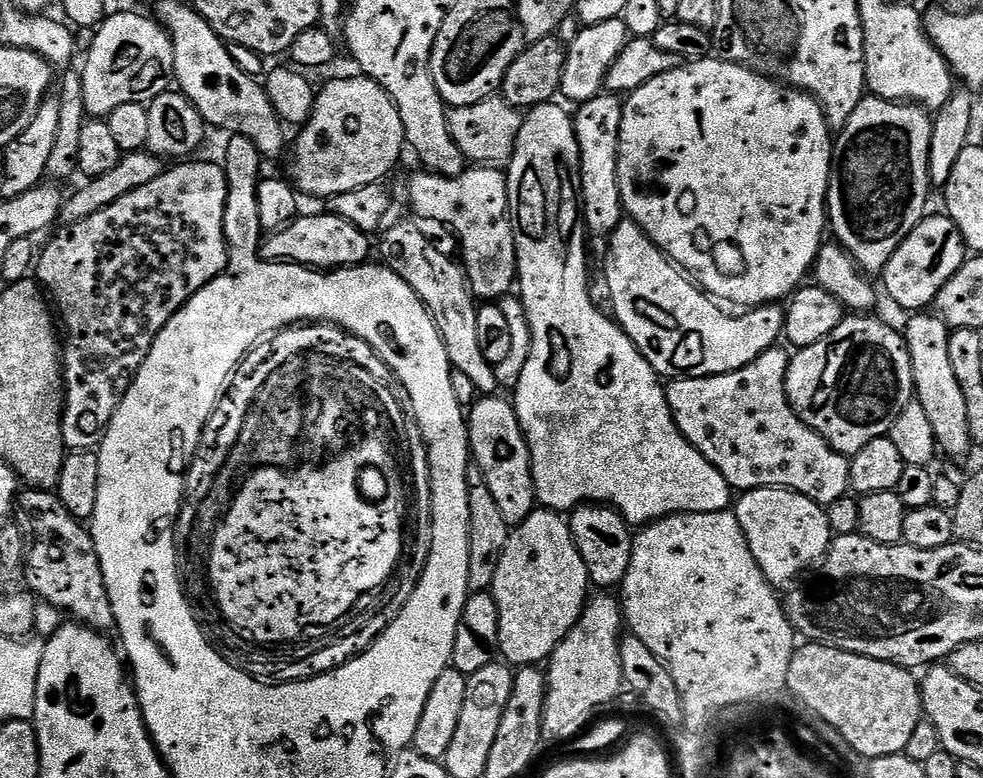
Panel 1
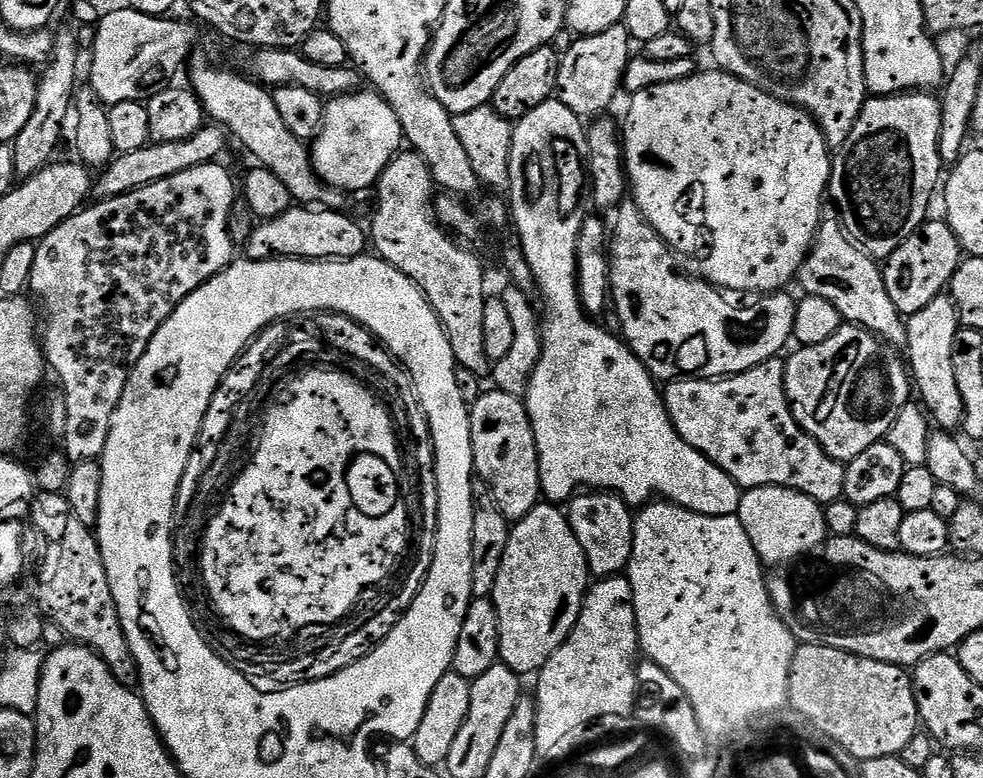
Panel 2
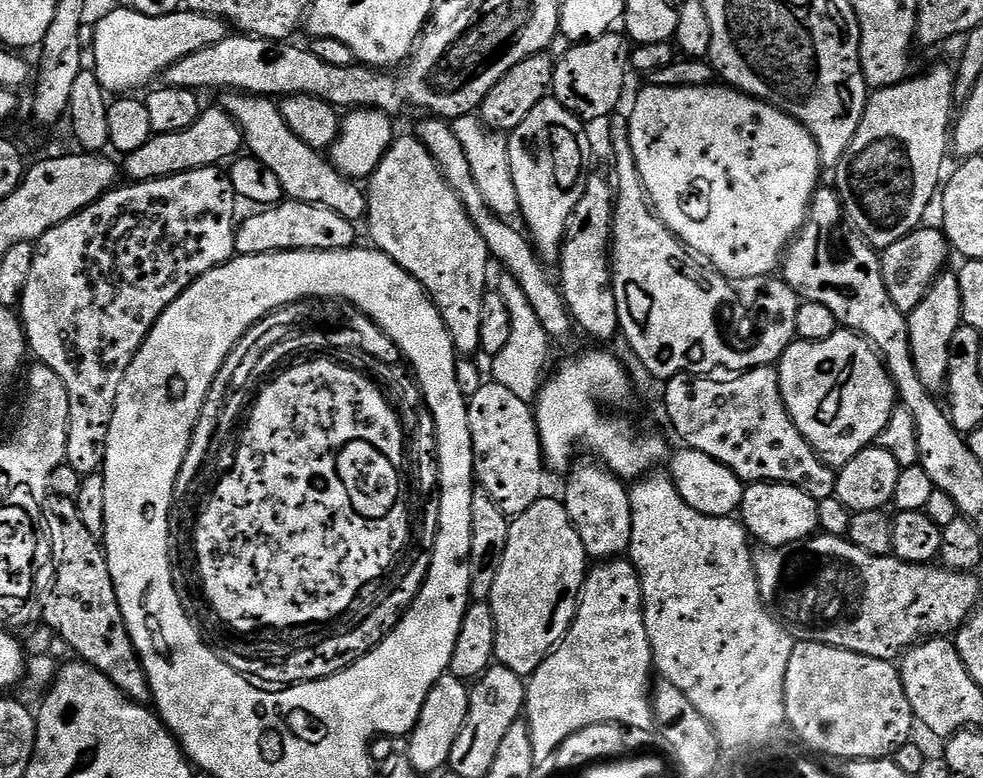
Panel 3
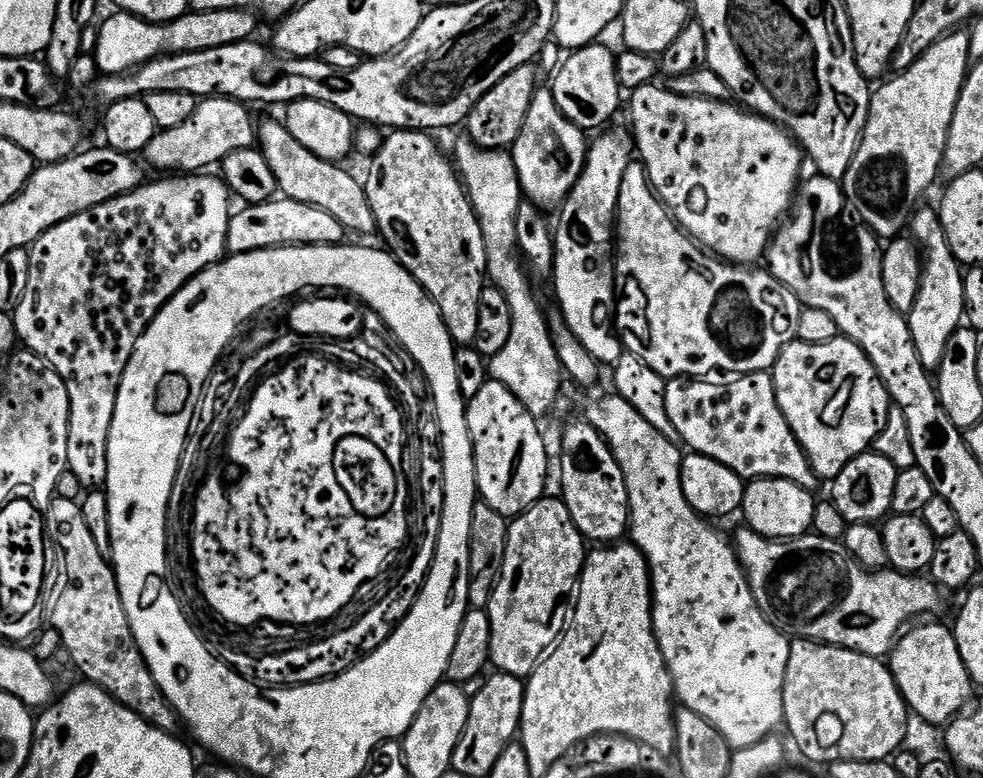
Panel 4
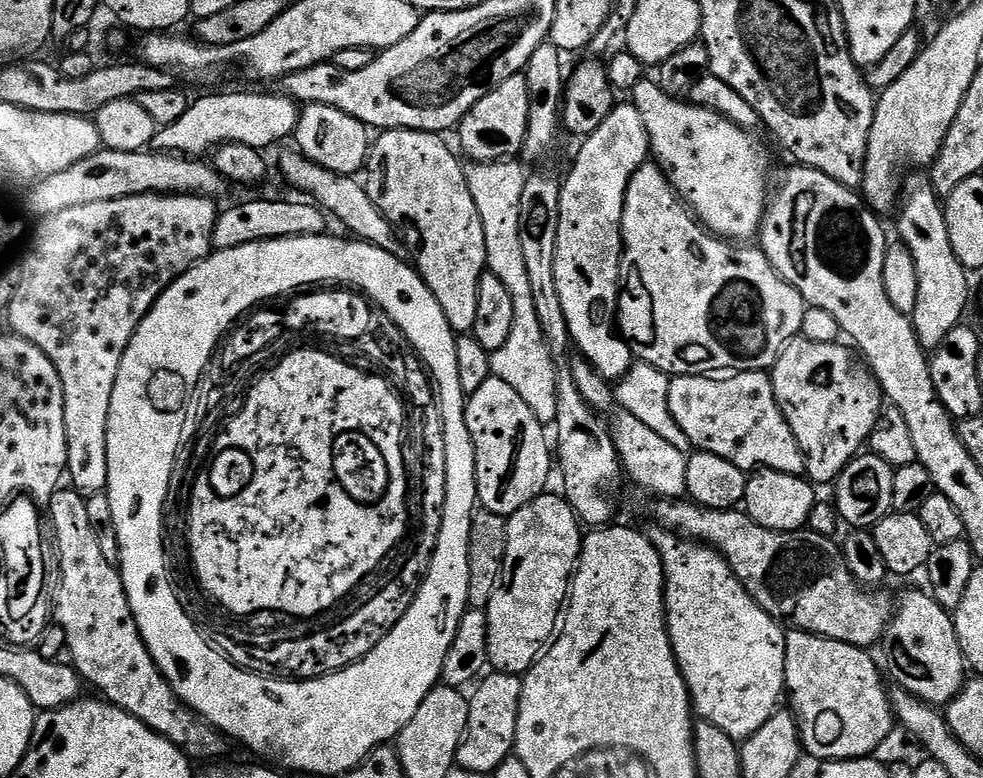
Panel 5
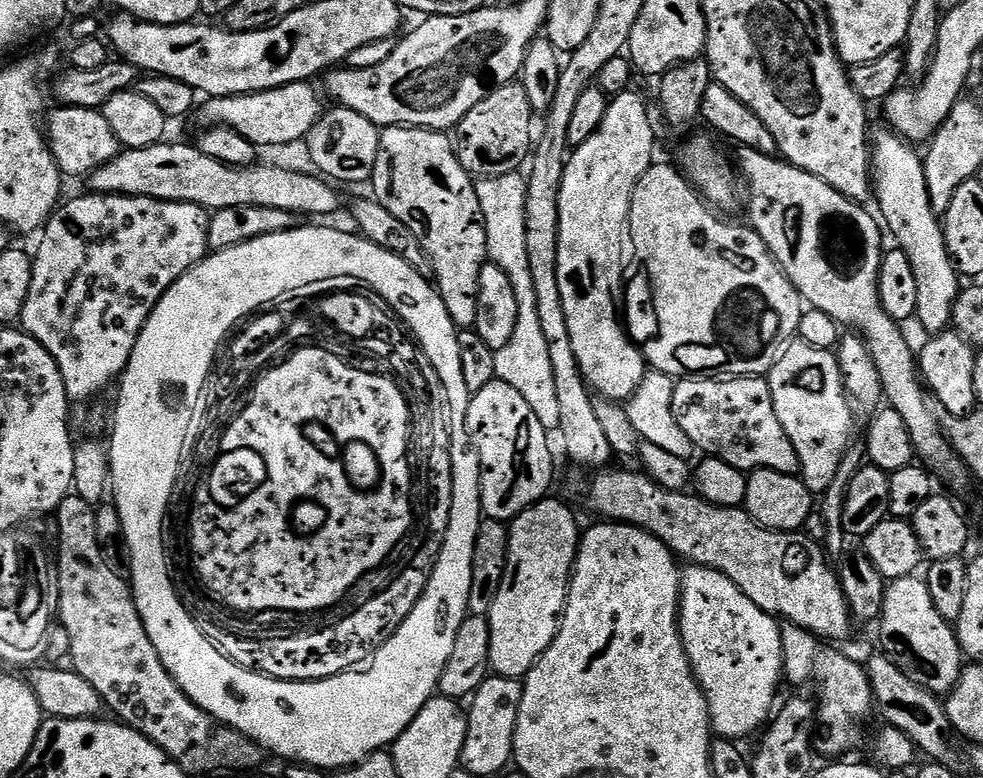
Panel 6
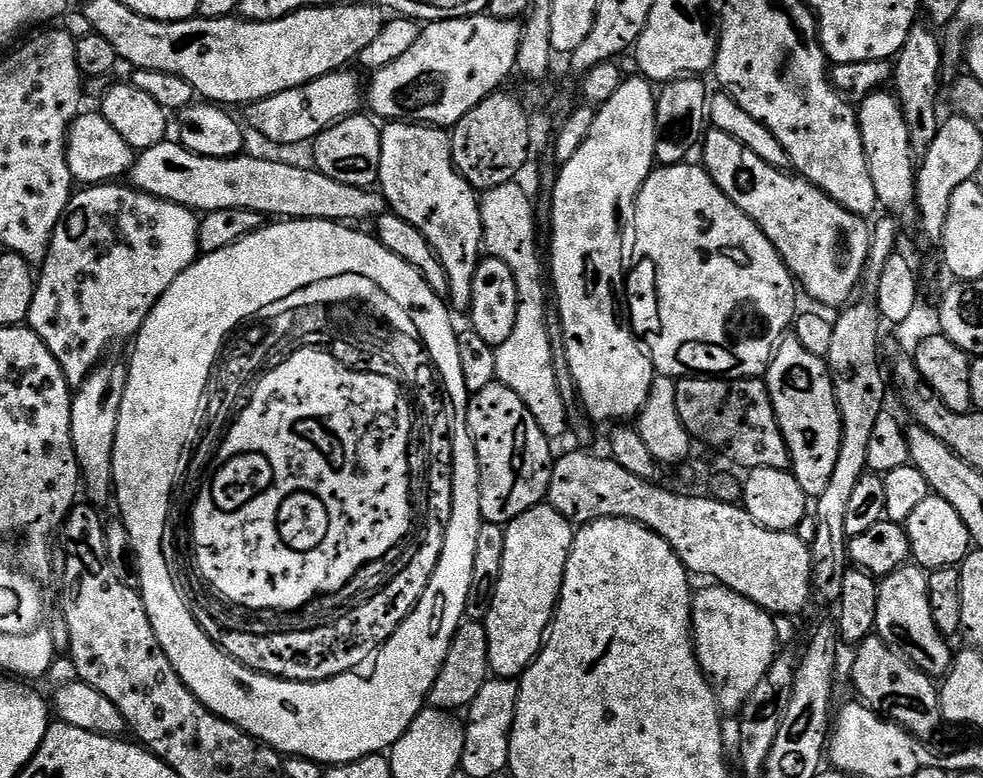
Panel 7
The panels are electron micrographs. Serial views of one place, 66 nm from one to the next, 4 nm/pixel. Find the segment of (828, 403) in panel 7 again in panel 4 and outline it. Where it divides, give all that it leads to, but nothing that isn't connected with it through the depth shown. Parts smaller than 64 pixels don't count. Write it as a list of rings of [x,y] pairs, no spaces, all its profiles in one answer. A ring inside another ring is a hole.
[[[797,338],[781,350],[776,365],[770,371],[778,406],[821,481],[835,480],[850,461],[875,445],[876,436],[886,426],[890,411],[888,391],[868,355],[853,340],[837,338],[830,342],[811,344]]]

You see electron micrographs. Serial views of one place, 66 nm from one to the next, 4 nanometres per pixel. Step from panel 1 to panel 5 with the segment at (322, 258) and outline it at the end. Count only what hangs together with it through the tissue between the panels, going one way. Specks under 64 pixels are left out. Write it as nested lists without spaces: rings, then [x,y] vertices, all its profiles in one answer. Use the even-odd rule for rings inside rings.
[[[248,200],[219,213],[216,220],[214,244],[217,249],[241,248],[263,240],[281,240],[291,236],[325,235],[329,217],[323,208],[312,202],[299,204],[296,200]]]

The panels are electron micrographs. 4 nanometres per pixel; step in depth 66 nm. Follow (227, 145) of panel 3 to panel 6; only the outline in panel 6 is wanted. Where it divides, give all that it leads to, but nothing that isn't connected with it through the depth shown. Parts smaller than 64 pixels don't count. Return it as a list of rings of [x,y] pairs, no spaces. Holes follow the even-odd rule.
[[[301,82],[241,96],[213,96],[199,105],[198,113],[205,120],[205,125],[238,130],[238,134],[256,145],[257,149],[275,149],[283,143],[305,139],[319,122],[322,115],[321,93],[316,93],[312,86],[311,83]]]

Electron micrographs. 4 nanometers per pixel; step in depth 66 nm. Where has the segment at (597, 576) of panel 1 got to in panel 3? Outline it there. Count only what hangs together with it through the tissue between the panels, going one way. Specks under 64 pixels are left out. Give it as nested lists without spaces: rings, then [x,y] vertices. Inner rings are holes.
[[[599,463],[573,467],[567,477],[562,503],[586,554],[596,562],[607,562],[623,557],[630,546],[632,533],[632,503],[625,481]]]

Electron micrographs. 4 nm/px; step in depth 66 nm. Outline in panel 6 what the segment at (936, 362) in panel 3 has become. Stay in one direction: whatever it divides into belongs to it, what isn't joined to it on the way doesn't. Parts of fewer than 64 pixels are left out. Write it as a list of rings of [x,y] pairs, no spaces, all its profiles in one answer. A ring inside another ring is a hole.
[[[883,126],[870,136],[870,175],[874,181],[874,200],[880,203],[879,219],[883,227],[892,231],[895,243],[910,258],[910,266],[914,269],[914,282],[918,282],[918,306],[915,319],[925,328],[925,333],[935,334],[945,331],[952,324],[952,305],[962,291],[961,273],[952,263],[952,256],[946,246],[944,226],[941,217],[930,206],[930,190],[926,186],[926,170],[921,153],[916,153],[911,143],[902,136],[897,136],[891,127]]]

